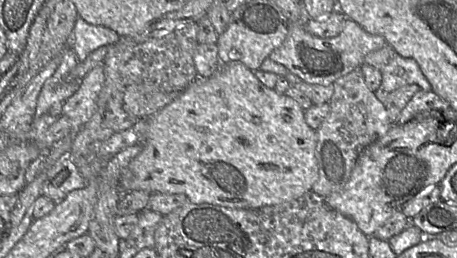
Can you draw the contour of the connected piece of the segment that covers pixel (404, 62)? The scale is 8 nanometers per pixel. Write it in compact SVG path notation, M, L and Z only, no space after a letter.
M395 51L387 64L380 70L382 81L375 91L375 95L384 104L391 92L404 85L416 84L421 90L431 90L431 85L422 73L418 63L412 58L402 57Z

